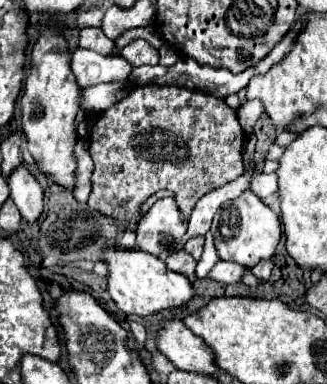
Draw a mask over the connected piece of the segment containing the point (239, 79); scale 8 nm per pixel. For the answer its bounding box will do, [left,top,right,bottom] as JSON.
[130,21,298,97]

